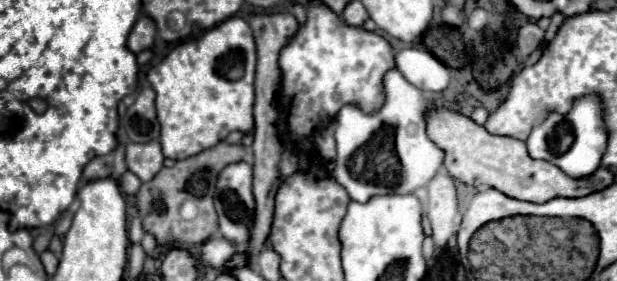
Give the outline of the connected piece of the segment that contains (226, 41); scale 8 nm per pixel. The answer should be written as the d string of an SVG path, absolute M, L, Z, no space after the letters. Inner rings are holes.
M230 17L208 29L200 39L176 45L148 71L148 81L156 91L158 121L162 125L162 153L178 161L214 147L232 131L252 131L254 71L256 43L250 25L242 17ZM234 65L244 67L240 79L230 79Z

